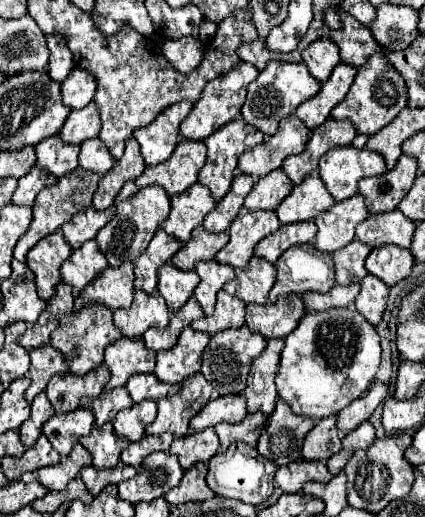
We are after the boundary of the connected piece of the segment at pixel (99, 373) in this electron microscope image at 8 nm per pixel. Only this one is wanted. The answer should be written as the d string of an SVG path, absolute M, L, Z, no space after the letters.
M106 364L88 372L86 376L66 374L64 378L54 378L48 382L46 396L52 402L56 414L68 414L80 406L80 400L84 396L96 398L104 390L108 376L110 376L110 372L108 372Z

